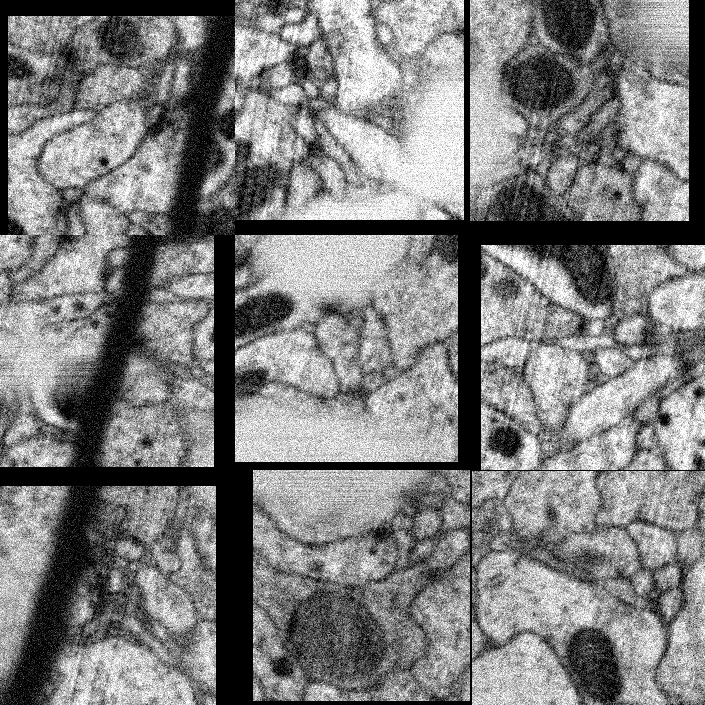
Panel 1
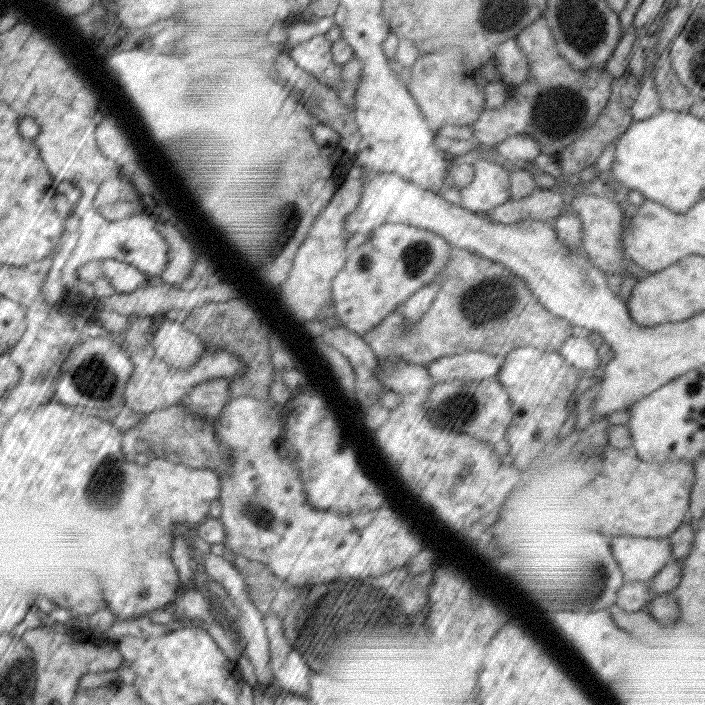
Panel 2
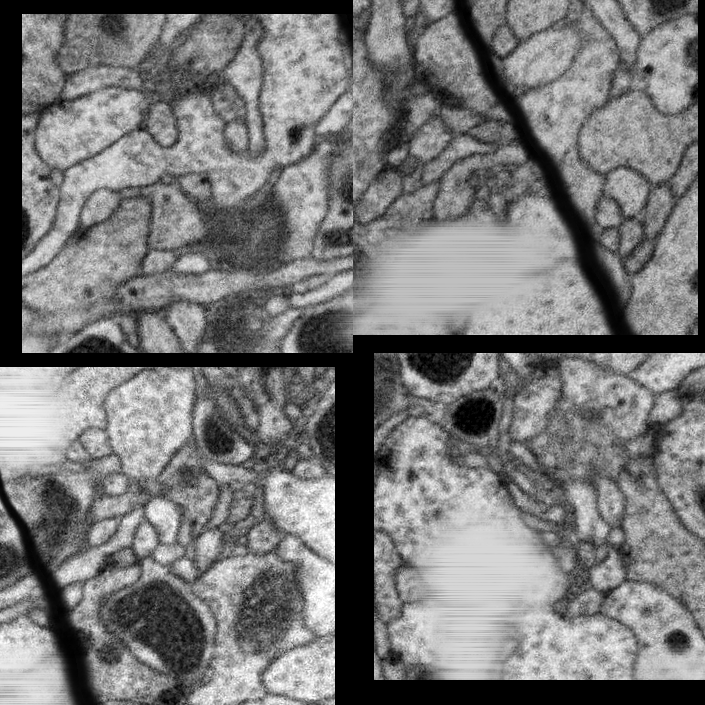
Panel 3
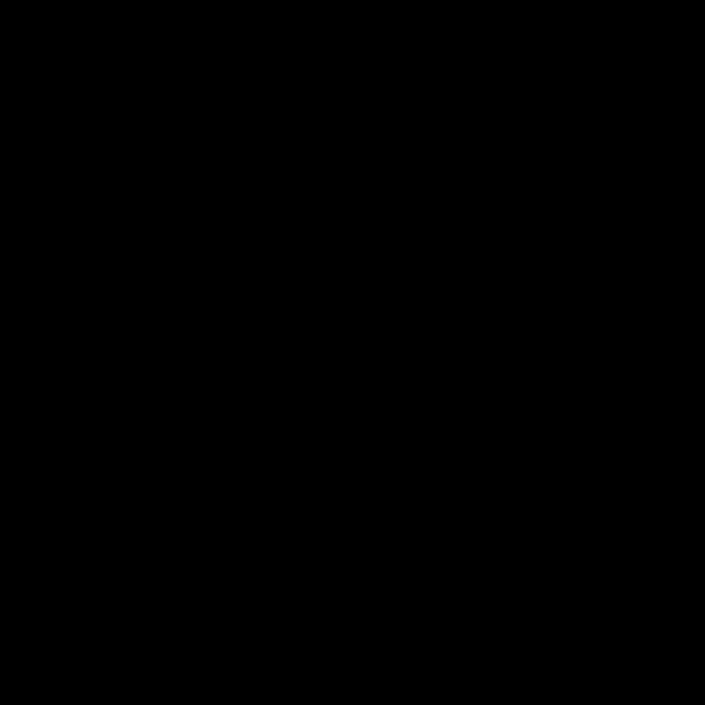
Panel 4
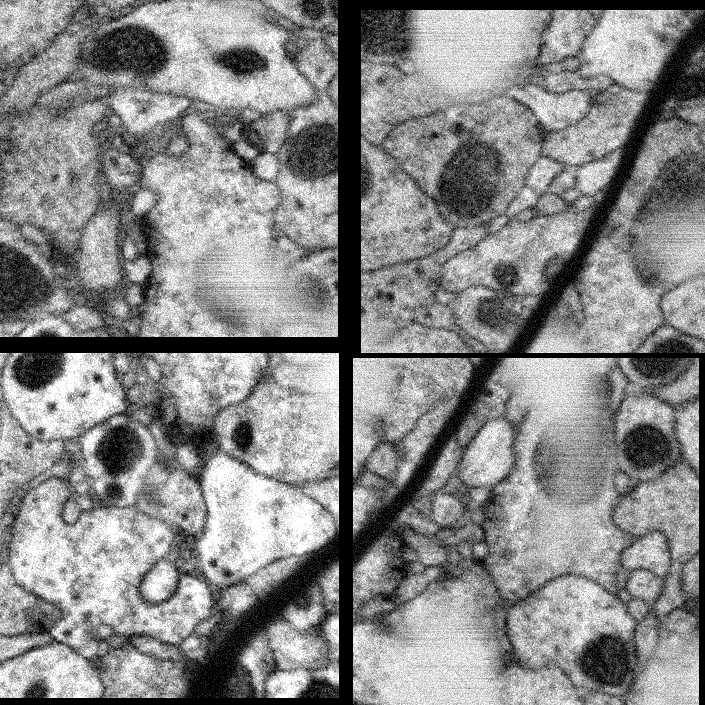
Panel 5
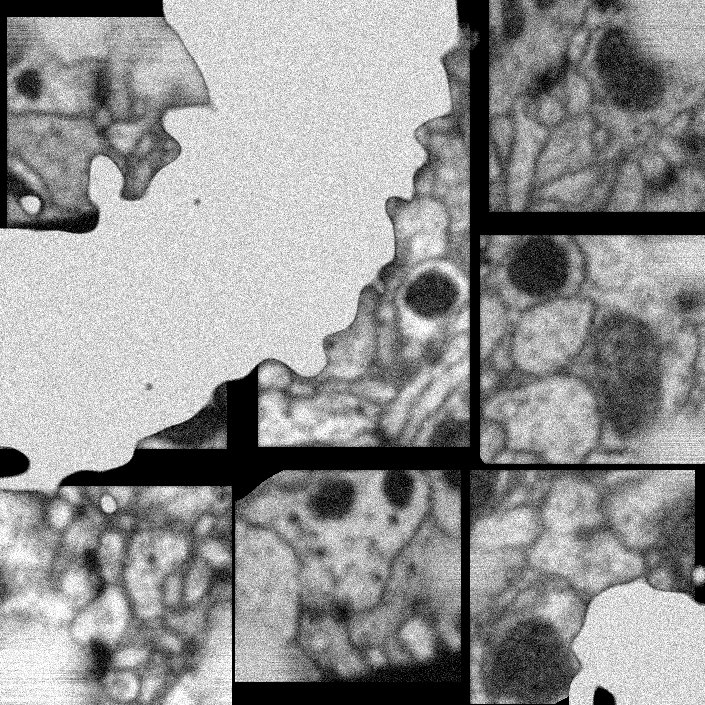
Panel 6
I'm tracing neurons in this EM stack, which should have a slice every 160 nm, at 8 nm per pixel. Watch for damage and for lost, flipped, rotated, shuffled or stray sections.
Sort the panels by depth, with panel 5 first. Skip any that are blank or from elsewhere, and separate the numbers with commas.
5, 6, 3, 1, 2

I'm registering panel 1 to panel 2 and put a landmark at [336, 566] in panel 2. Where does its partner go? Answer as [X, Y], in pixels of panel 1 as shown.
[309, 572]

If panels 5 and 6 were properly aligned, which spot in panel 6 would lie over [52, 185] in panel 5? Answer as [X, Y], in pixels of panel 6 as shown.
[203, 561]

